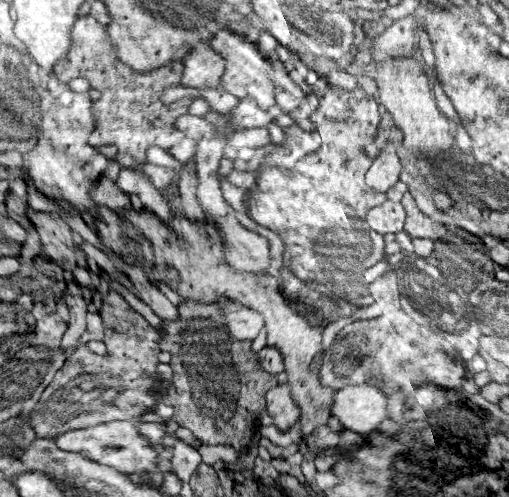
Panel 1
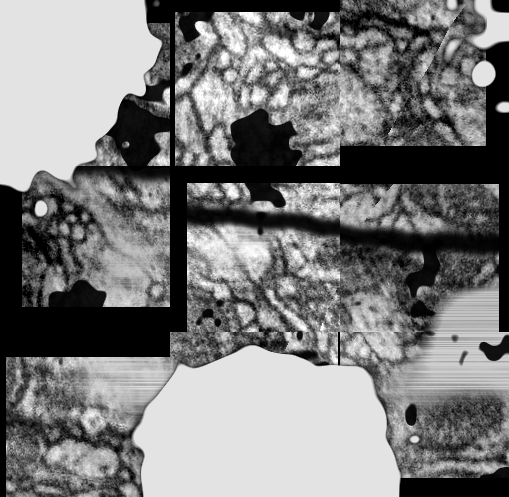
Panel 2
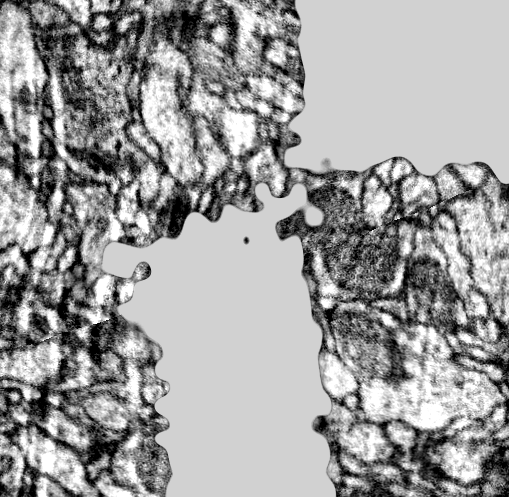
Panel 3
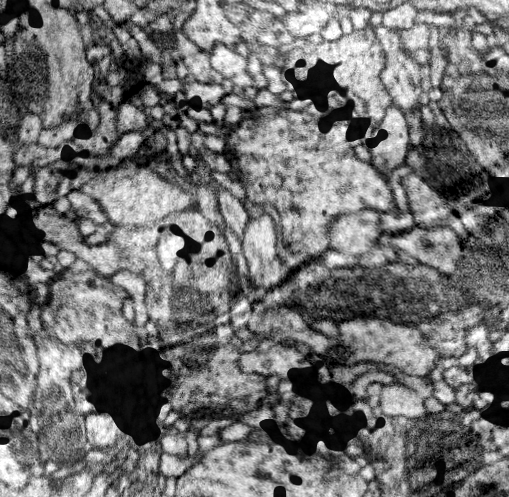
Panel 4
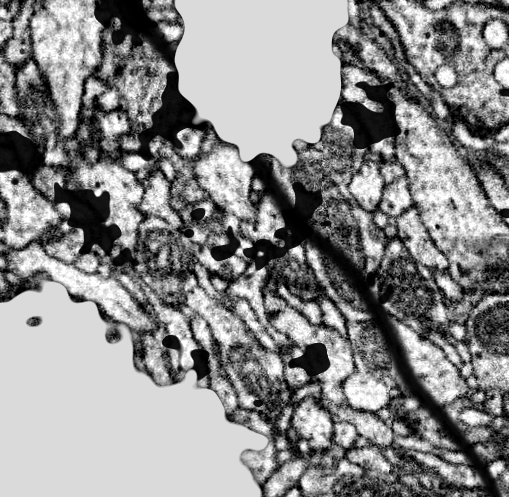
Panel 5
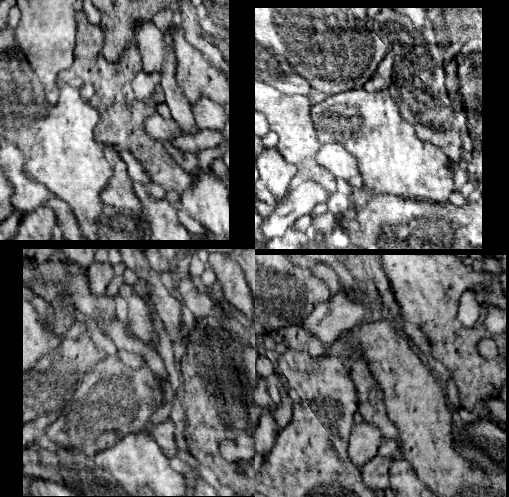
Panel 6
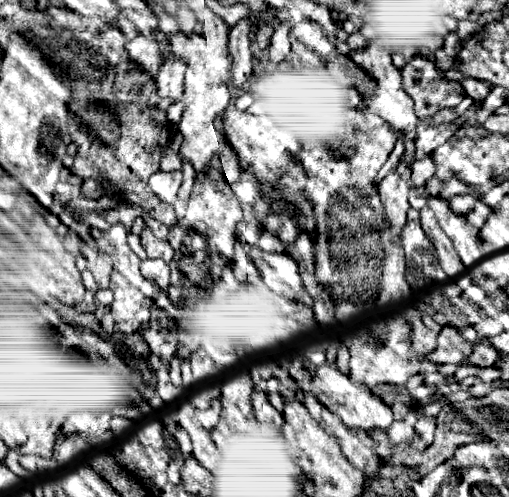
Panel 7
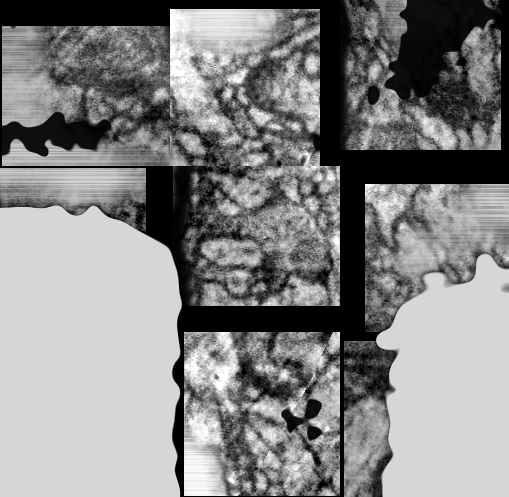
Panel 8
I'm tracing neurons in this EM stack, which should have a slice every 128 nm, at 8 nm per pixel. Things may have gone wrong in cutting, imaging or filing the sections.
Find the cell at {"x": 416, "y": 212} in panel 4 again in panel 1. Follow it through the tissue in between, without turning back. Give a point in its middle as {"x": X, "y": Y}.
{"x": 417, "y": 225}

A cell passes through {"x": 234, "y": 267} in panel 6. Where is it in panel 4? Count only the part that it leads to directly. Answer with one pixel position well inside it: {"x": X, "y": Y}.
{"x": 241, "y": 310}

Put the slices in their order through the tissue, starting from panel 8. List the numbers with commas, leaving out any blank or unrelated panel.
8, 7, 3, 5, 6, 1, 2, 4

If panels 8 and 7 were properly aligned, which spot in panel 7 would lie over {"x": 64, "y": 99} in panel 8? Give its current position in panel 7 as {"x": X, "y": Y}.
{"x": 57, "y": 426}

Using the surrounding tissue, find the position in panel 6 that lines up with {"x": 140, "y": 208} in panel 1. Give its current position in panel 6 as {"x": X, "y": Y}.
{"x": 138, "y": 201}

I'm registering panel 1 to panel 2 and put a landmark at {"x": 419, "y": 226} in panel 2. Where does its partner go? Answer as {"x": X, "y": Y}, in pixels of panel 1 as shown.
{"x": 421, "y": 194}

